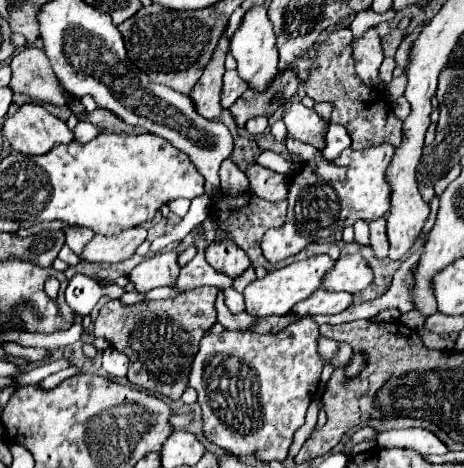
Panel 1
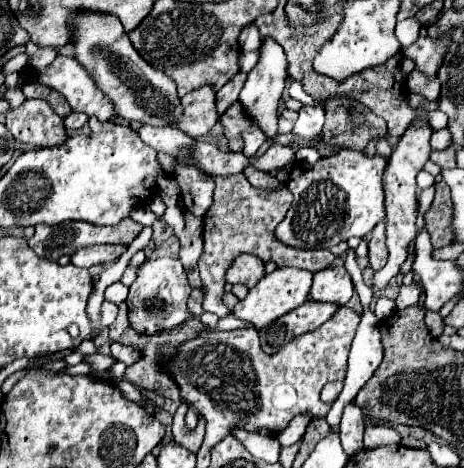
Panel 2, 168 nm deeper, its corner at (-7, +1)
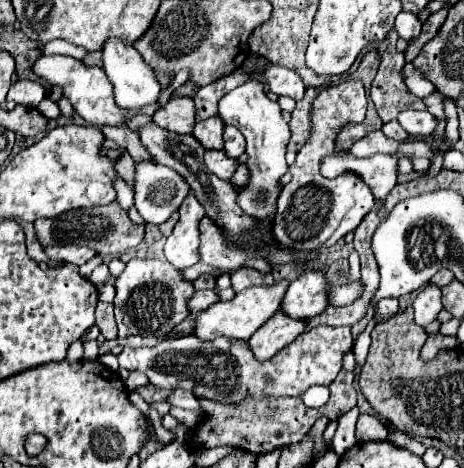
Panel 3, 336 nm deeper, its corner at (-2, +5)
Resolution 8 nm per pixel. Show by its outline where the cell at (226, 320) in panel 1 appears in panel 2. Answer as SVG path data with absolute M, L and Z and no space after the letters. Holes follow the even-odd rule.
M243 174L215 176L213 206L203 216L203 254L197 262L201 280L207 288L203 300L205 312L213 312L219 318L229 314L229 310L221 302L221 296L225 286L225 272L227 268L231 268L235 256L239 254L253 254L263 262L275 262L279 268L295 266L309 272L317 272L321 268L331 266L335 256L329 250L295 250L275 238L275 228L285 218L291 202L293 196L287 186L279 186L275 190L261 190L251 186Z

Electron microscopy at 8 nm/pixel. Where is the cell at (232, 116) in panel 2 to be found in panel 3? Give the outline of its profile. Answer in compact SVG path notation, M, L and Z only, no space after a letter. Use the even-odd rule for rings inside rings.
M212 116L208 120L200 120L192 132L196 136L196 140L202 142L204 148L214 148L214 150L222 150L224 148L224 124L220 116Z

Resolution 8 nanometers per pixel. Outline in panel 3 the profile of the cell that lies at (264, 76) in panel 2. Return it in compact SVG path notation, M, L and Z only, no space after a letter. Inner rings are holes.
M248 80L242 86L234 88L222 100L218 102L218 114L222 116L224 124L236 126L244 138L246 138L246 152L248 152L248 168L250 168L250 182L246 188L238 194L238 204L240 208L250 214L252 218L266 218L276 212L276 200L280 194L280 176L286 174L288 164L286 164L286 144L290 138L288 124L282 120L280 106L278 102L272 102L266 96L264 84L260 80Z

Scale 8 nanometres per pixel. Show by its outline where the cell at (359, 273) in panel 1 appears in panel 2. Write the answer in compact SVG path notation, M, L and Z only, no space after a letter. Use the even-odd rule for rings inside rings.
M325 268L313 274L313 284L309 292L309 300L313 302L333 302L337 306L345 306L353 296L353 282L345 268Z

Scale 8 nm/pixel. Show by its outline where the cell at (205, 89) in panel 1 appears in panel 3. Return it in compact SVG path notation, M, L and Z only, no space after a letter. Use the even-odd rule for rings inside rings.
M174 96L152 116L152 120L160 128L166 128L170 132L192 134L192 130L196 126L194 100L188 96Z

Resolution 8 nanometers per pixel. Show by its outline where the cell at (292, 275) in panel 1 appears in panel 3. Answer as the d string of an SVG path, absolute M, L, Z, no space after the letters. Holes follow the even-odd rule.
M280 280L280 282L274 282L272 286L250 286L238 292L230 302L218 302L206 308L196 318L194 334L198 334L198 338L202 340L214 340L214 336L230 336L230 338L248 340L280 308L288 286L290 286L290 280Z

